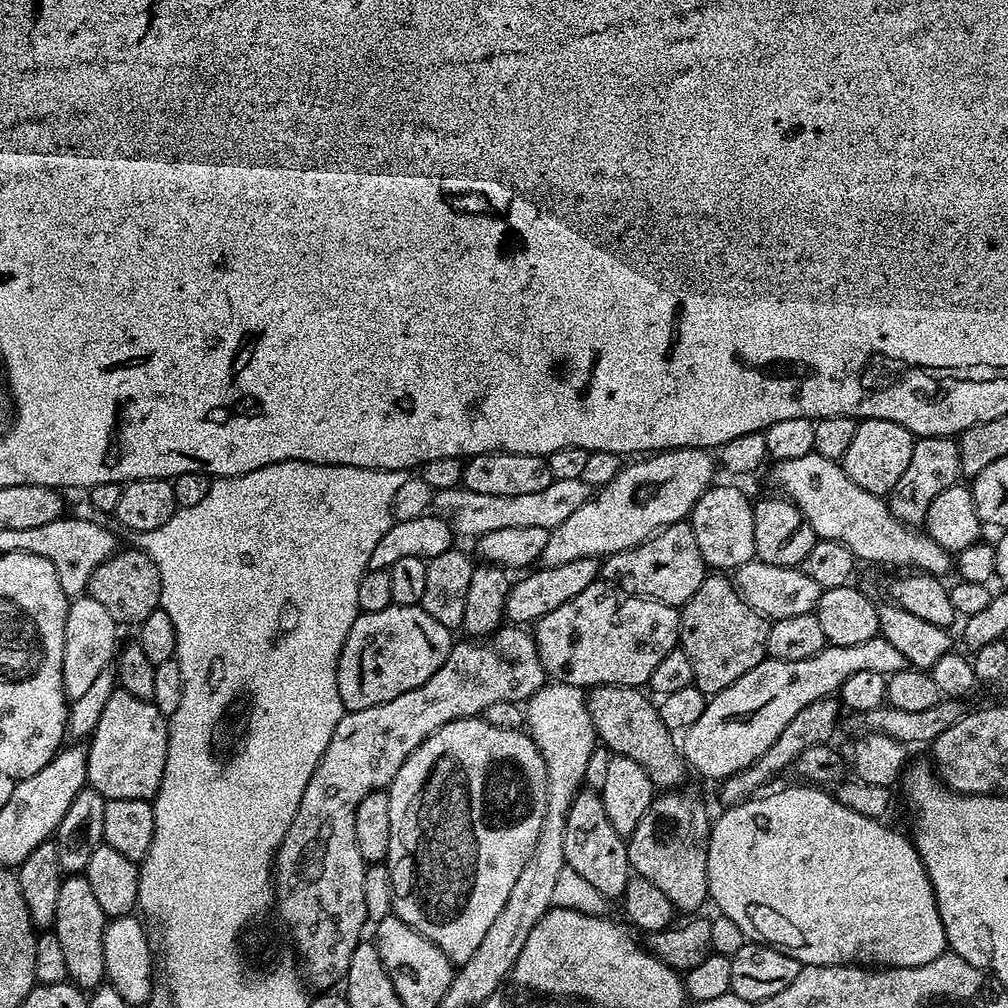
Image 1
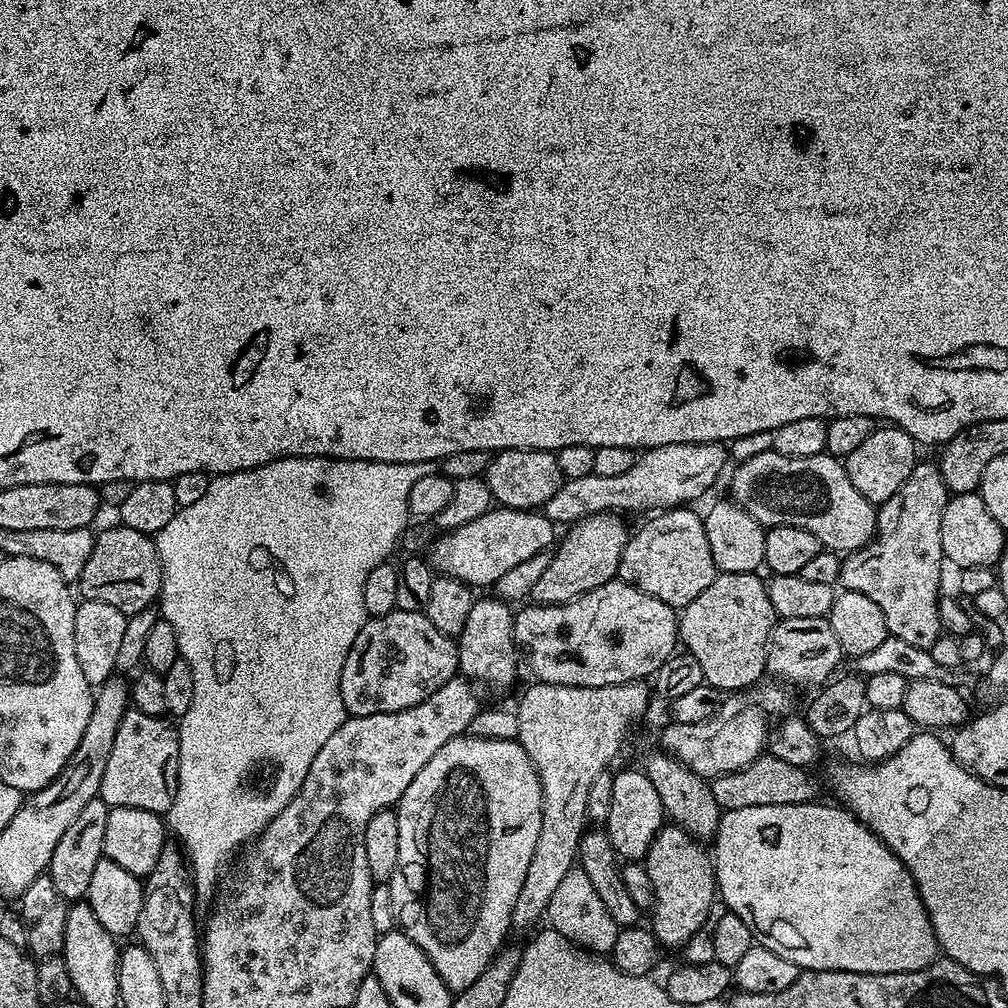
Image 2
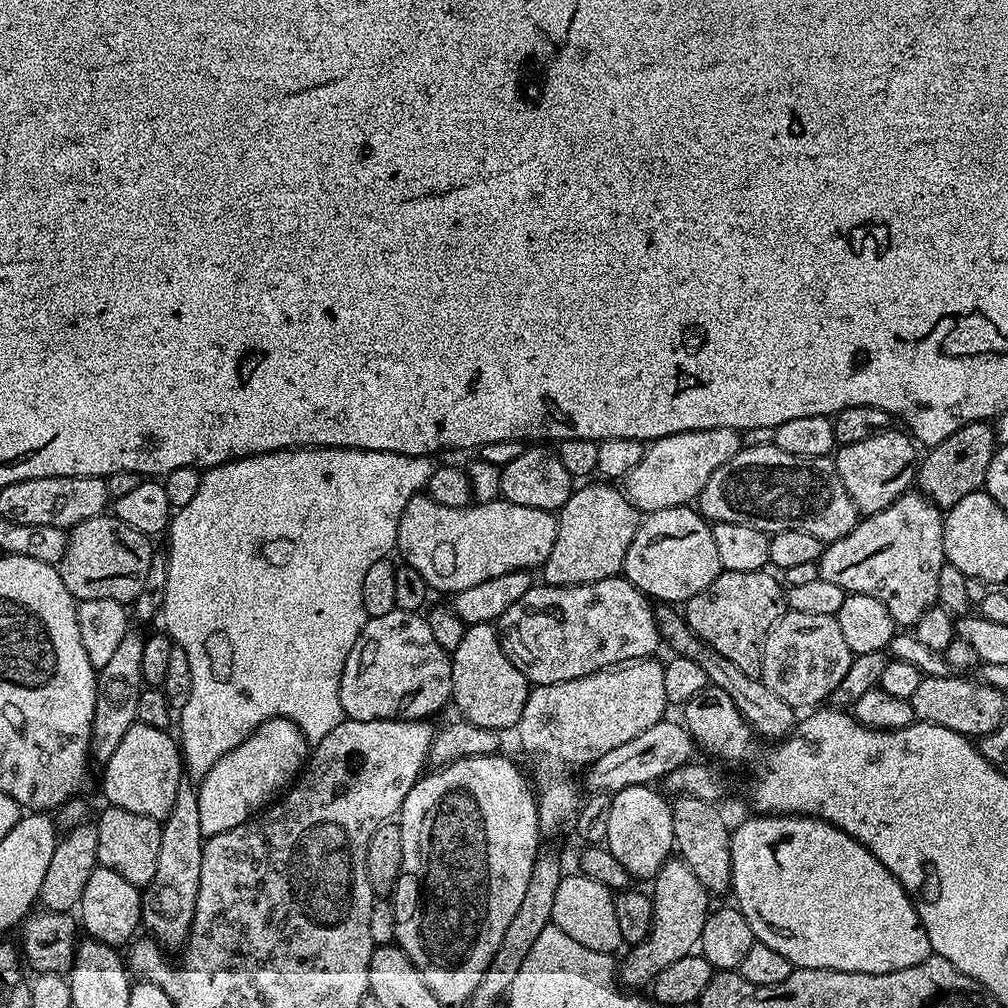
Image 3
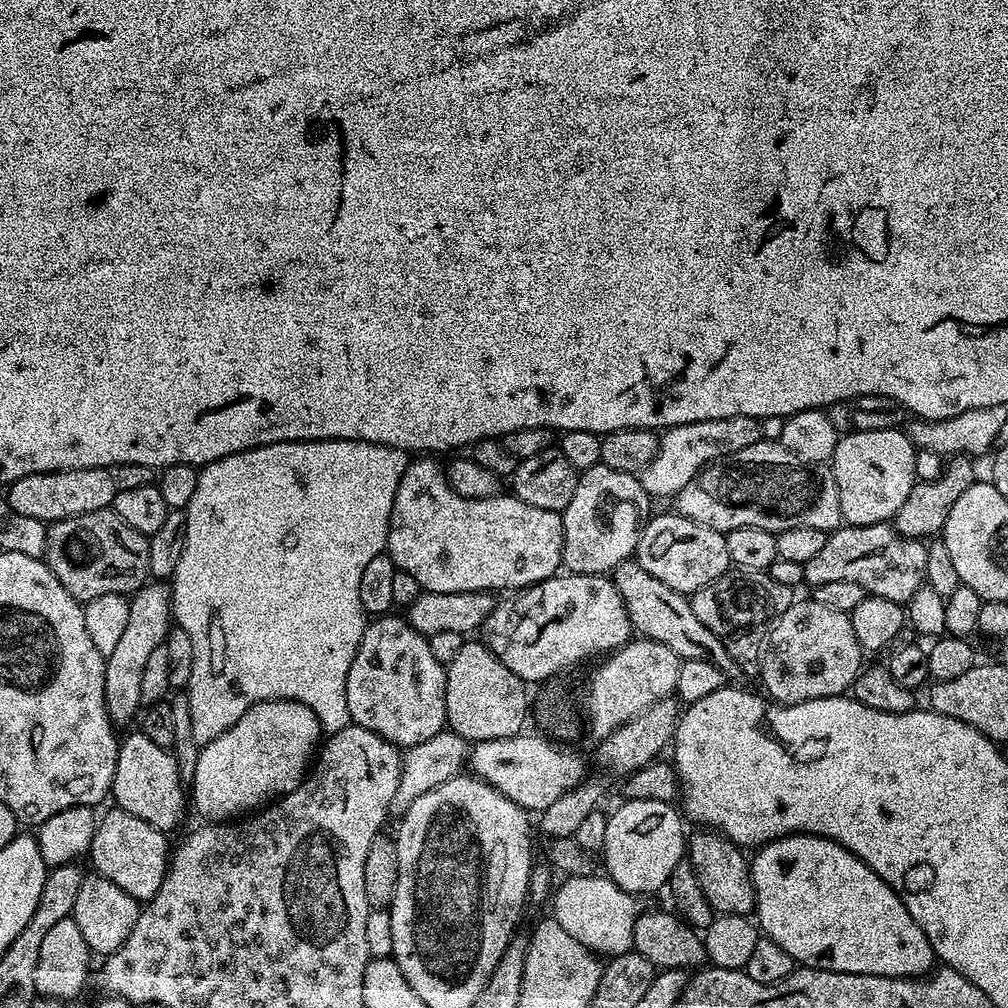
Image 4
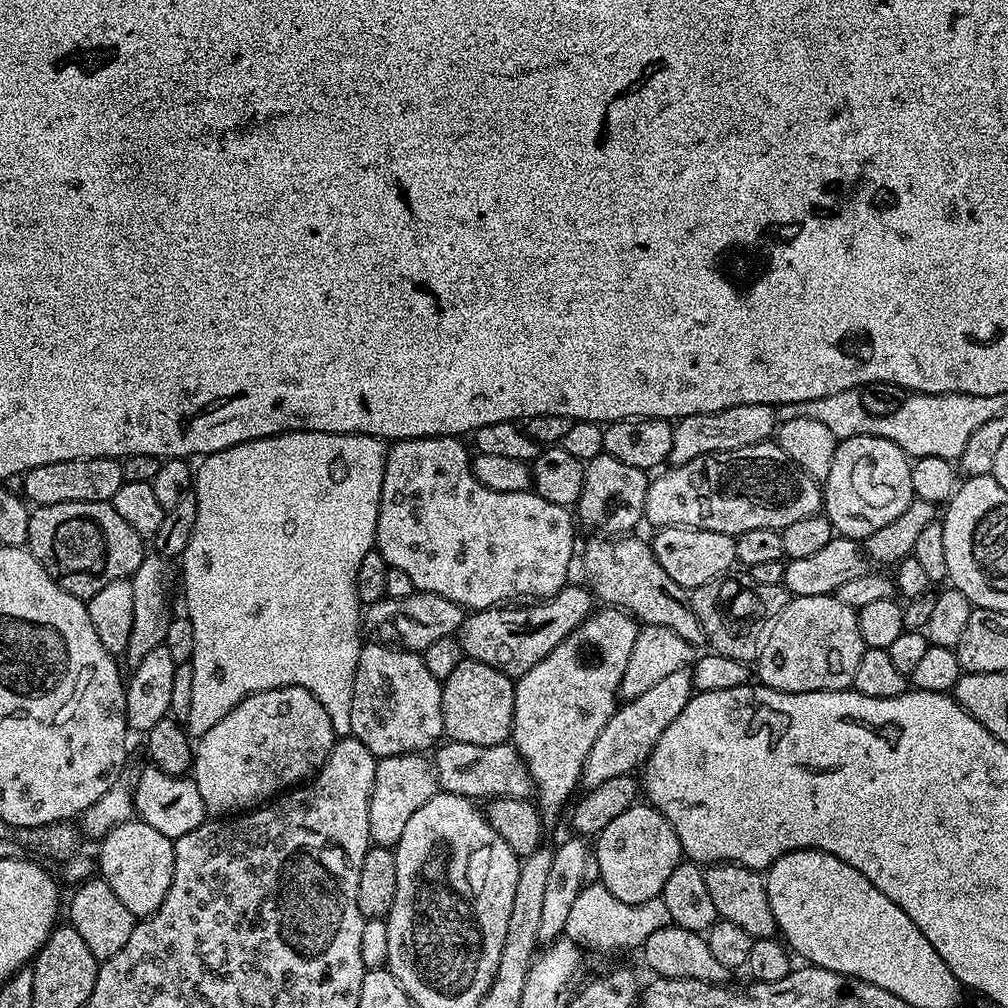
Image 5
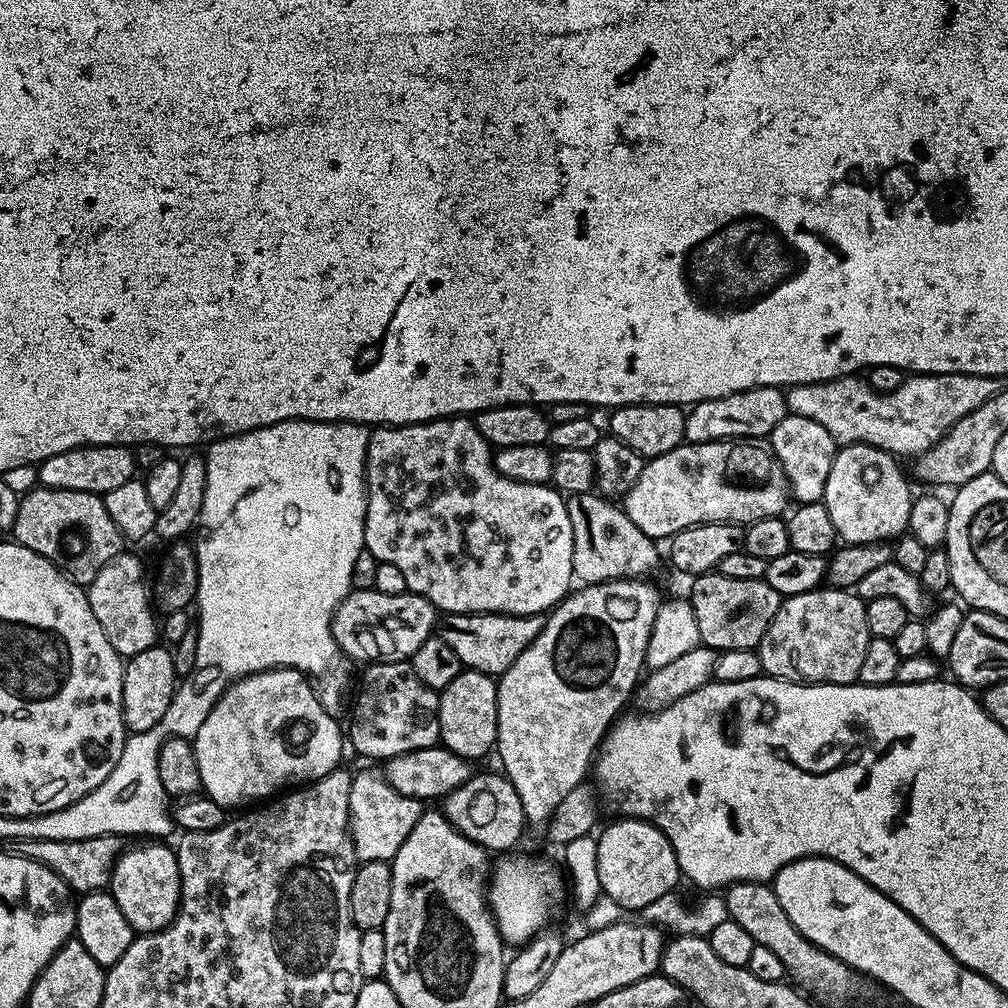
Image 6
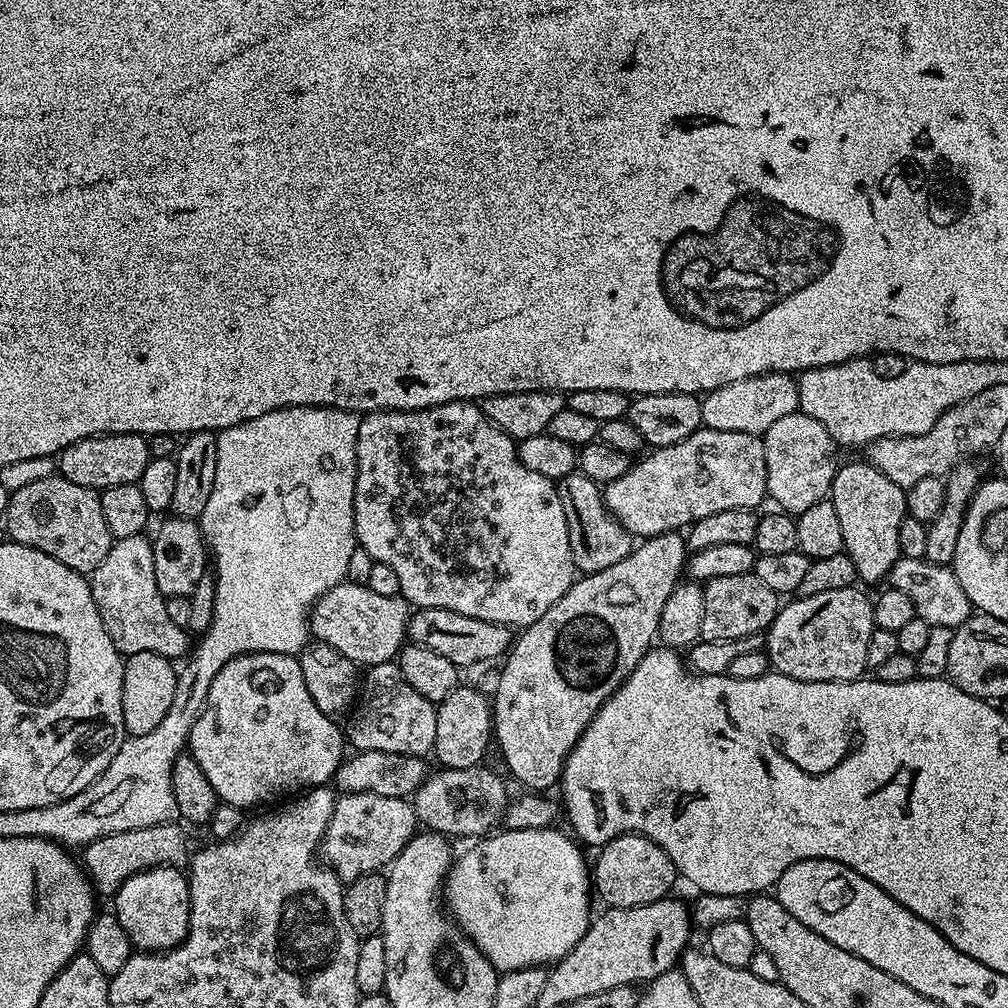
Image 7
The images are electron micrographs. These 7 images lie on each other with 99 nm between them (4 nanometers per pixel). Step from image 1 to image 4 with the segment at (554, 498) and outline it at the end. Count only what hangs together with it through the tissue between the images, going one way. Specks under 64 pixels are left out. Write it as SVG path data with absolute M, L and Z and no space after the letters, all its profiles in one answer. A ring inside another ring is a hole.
M749 416L690 422L667 429L660 436L660 449L658 454L654 454L654 462L647 464L643 472L639 473L640 481L649 497L675 498L682 486L693 480L701 468L707 468L709 464L730 454L738 454L738 450L746 450L746 446L754 446L760 439L760 421Z

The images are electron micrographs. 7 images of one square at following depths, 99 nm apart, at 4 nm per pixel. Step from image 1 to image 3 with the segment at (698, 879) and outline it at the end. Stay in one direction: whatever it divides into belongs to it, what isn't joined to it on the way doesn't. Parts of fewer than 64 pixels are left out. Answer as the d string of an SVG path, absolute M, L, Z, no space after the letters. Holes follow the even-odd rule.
M667 860L656 871L651 884L652 928L641 944L631 945L627 949L628 953L625 951L618 960L618 980L628 990L647 989L658 978L658 974L670 966L670 962L678 962L678 958L693 955L697 951L709 915L707 900L710 893L706 886L702 886L702 882L698 882L694 870L690 870L684 860Z

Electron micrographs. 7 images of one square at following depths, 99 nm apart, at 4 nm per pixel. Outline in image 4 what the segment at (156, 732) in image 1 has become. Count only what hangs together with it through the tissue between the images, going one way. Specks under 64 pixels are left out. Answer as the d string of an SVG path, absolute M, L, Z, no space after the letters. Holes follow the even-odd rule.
M133 730L120 740L110 796L116 799L113 800L115 807L126 810L126 814L134 814L134 818L142 818L142 822L150 822L150 826L165 834L179 826L184 804L186 808L186 786L180 780L175 756L150 742L139 730Z

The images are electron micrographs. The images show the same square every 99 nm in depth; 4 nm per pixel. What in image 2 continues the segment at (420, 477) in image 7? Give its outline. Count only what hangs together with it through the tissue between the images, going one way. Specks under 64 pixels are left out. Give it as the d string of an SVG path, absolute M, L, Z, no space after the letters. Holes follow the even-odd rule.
M496 506L482 514L482 518L440 534L432 544L430 563L437 573L453 576L469 586L492 586L506 570L518 566L518 562L526 562L526 558L551 549L557 539L555 530L553 521L541 511Z

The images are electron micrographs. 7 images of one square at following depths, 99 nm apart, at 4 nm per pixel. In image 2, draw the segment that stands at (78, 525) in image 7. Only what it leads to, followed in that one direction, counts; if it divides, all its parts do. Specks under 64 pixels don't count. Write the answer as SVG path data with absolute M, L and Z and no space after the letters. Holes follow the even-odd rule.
M123 526L115 527L95 533L96 541L90 550L90 558L86 558L86 566L82 566L82 574L78 581L81 592L79 595L85 600L106 602L123 616L130 617L157 603L160 595L160 559L156 553L156 541L149 533Z

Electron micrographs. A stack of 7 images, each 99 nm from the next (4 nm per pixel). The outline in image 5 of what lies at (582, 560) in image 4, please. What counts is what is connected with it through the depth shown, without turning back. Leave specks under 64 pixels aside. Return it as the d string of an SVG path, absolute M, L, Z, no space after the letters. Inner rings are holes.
M603 454L596 456L585 463L582 494L574 505L575 515L579 523L584 523L592 534L604 538L619 538L631 533L635 529L632 527L644 520L644 503L649 483L650 476L645 469L626 466L626 462L618 462L618 458Z

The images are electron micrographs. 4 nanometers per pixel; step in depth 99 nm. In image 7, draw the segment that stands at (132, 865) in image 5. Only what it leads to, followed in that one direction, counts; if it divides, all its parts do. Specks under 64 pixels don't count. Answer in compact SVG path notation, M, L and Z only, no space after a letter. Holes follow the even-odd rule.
M179 867L148 868L126 878L114 895L114 914L130 938L133 949L141 952L166 952L177 948L188 937L190 894L187 875Z

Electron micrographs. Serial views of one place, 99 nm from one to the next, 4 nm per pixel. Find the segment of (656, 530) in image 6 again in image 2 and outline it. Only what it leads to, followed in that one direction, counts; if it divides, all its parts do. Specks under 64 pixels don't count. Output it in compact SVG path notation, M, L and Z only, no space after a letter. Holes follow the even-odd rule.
M771 450L748 456L732 472L731 499L740 505L750 518L770 528L805 528L825 549L837 554L856 552L871 542L876 535L876 508L854 490L854 482L846 474L843 463L837 457L821 454L810 458L786 458Z

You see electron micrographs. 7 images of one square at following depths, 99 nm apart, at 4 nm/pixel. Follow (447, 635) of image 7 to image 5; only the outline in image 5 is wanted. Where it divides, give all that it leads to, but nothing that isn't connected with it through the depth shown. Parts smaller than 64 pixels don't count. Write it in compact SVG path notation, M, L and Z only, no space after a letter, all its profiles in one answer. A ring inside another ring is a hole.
M565 586L555 596L541 599L539 602L525 603L528 604L525 608L516 608L520 606L497 606L481 608L465 615L458 633L460 649L464 651L467 659L486 662L486 666L494 666L498 671L505 672L506 675L513 678L526 674L526 670L530 670L535 664L542 662L546 658L546 654L550 654L550 650L554 650L554 646L558 646L558 642L562 642L562 638L566 638L587 616L592 615L594 597L591 591L587 587L572 587Z

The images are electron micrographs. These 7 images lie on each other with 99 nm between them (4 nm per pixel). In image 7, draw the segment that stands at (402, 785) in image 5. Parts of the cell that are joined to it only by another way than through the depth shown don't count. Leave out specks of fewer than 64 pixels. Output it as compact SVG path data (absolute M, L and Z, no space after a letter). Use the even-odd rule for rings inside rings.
M345 792L324 831L318 852L341 882L387 869L418 831L416 812L405 797L390 798L373 792Z

